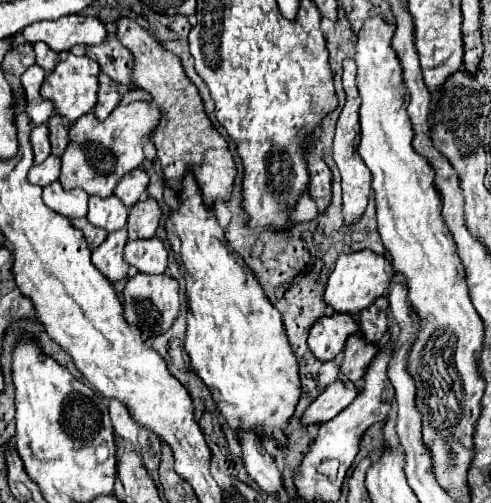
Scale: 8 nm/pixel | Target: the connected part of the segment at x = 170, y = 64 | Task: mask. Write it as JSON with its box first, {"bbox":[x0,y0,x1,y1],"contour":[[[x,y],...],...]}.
{"bbox":[116,18,236,206],"contour":[[[120,18],[116,22],[116,36],[124,44],[124,48],[128,48],[134,56],[132,86],[146,90],[160,110],[160,122],[152,134],[152,142],[158,148],[158,162],[160,162],[166,182],[174,190],[180,190],[184,174],[188,170],[192,170],[196,176],[196,182],[204,194],[206,206],[212,206],[216,198],[226,200],[232,192],[232,184],[234,184],[234,176],[236,176],[234,158],[228,150],[228,142],[224,140],[224,136],[220,132],[216,132],[210,118],[206,116],[198,88],[186,76],[180,58],[176,54],[164,50],[132,18]]]}

